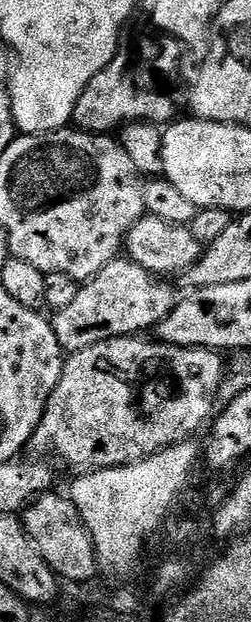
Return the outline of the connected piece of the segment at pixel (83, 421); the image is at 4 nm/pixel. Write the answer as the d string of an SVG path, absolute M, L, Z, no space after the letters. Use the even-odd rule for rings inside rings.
M127 337L124 339L109 339L106 343L88 345L88 349L67 354L62 364L62 376L56 381L56 389L52 389L52 397L48 397L48 405L40 417L40 425L34 430L34 436L30 439L29 450L34 450L38 457L50 457L55 455L66 467L74 470L75 476L87 475L90 471L99 471L109 467L123 467L132 465L141 459L173 448L173 443L182 443L189 435L194 435L202 427L206 418L211 418L210 410L214 407L214 394L222 387L222 378L226 375L226 367L222 364L223 356L216 351L209 351L207 347L177 347L168 345L151 337Z

